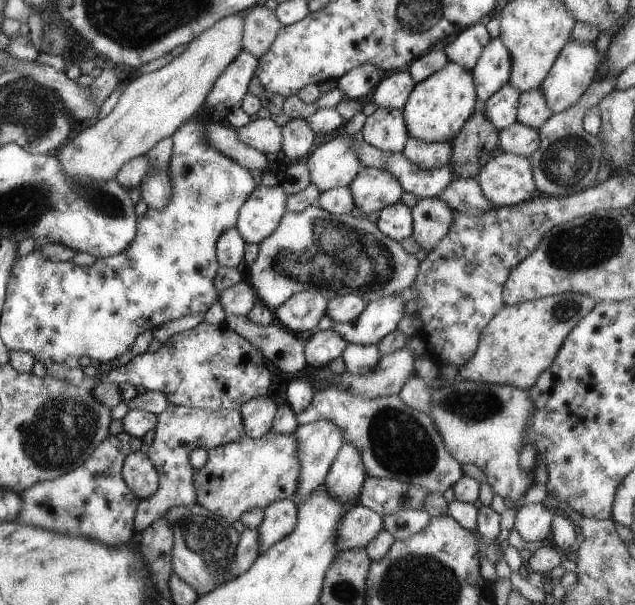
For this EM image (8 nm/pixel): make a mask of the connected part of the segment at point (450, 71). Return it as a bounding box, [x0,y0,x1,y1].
[402,61,479,143]

